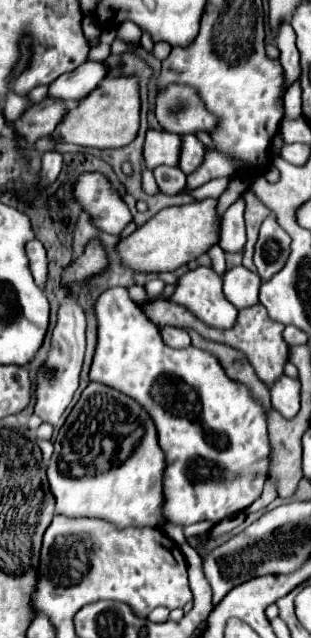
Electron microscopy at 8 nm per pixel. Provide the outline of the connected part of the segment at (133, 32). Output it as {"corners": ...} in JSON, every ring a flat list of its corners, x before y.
{"corners":[[131,20,123,22,119,28,117,28,117,38,123,38,127,42,139,42,141,38,141,28,137,24,131,24]]}

